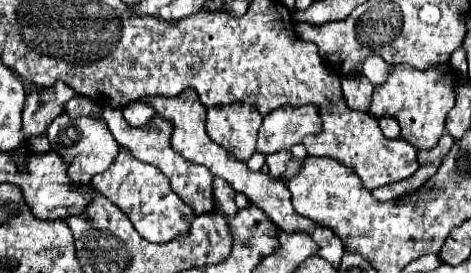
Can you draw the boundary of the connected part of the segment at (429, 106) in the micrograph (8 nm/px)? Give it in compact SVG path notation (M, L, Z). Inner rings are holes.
M391 66L391 76L383 88L375 90L371 102L371 114L395 116L401 126L401 138L417 150L435 148L445 132L445 116L453 108L453 82L455 74L449 66L415 70L409 66ZM377 104L377 106L375 106Z

